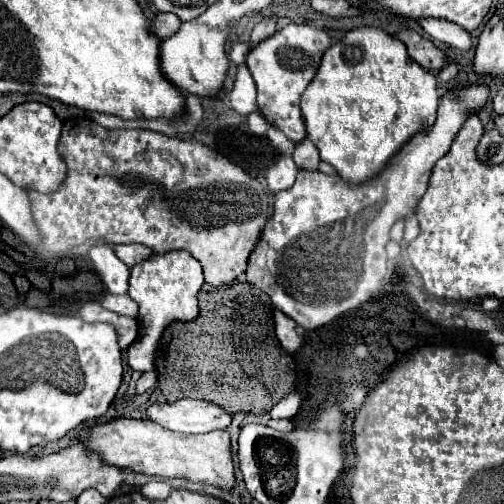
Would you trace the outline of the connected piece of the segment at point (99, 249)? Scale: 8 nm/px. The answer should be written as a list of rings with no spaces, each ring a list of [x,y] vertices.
[[[95,245],[91,247],[89,257],[97,271],[101,273],[109,293],[125,295],[129,287],[129,267],[123,261],[119,261],[113,249],[109,245]]]

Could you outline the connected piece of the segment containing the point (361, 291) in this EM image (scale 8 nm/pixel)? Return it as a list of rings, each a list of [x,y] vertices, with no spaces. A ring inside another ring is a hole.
[[[485,85],[457,91],[459,97],[441,99],[431,131],[413,137],[375,185],[351,189],[339,175],[299,171],[293,187],[275,195],[273,215],[249,257],[247,281],[267,293],[273,305],[303,329],[311,331],[327,325],[345,311],[357,309],[381,289],[387,271],[385,245],[393,223],[415,213],[419,197],[427,191],[431,169],[451,147],[453,135],[463,127],[465,113],[479,113],[489,97]],[[473,93],[481,93],[481,109],[473,107]]]

